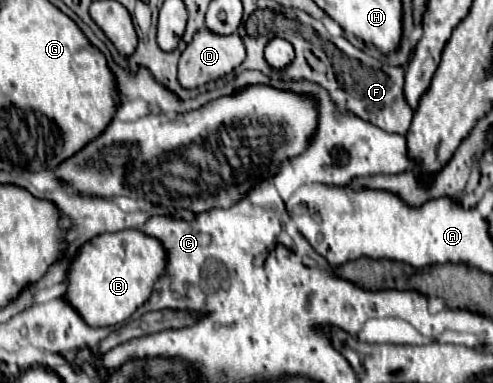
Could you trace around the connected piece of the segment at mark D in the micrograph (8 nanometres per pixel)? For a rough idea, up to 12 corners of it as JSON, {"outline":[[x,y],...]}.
{"outline":[[208,28],[180,56],[188,90],[228,76],[246,58],[238,34]]}

